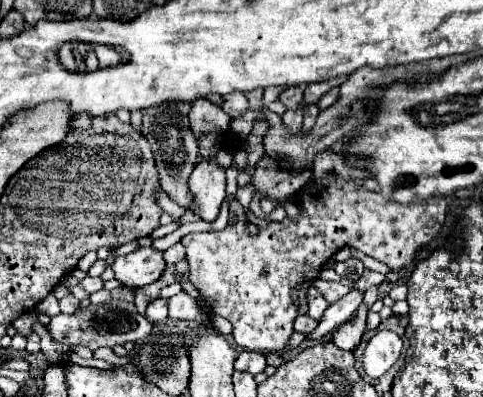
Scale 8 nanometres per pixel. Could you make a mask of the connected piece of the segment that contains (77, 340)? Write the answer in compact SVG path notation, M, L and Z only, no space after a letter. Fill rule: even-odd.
M110 301L102 305L90 305L86 309L76 311L74 315L60 313L50 319L48 323L48 333L66 345L86 345L92 351L98 347L114 347L114 345L124 345L124 343L140 343L152 333L152 323L142 317L136 311L134 303L128 301Z

